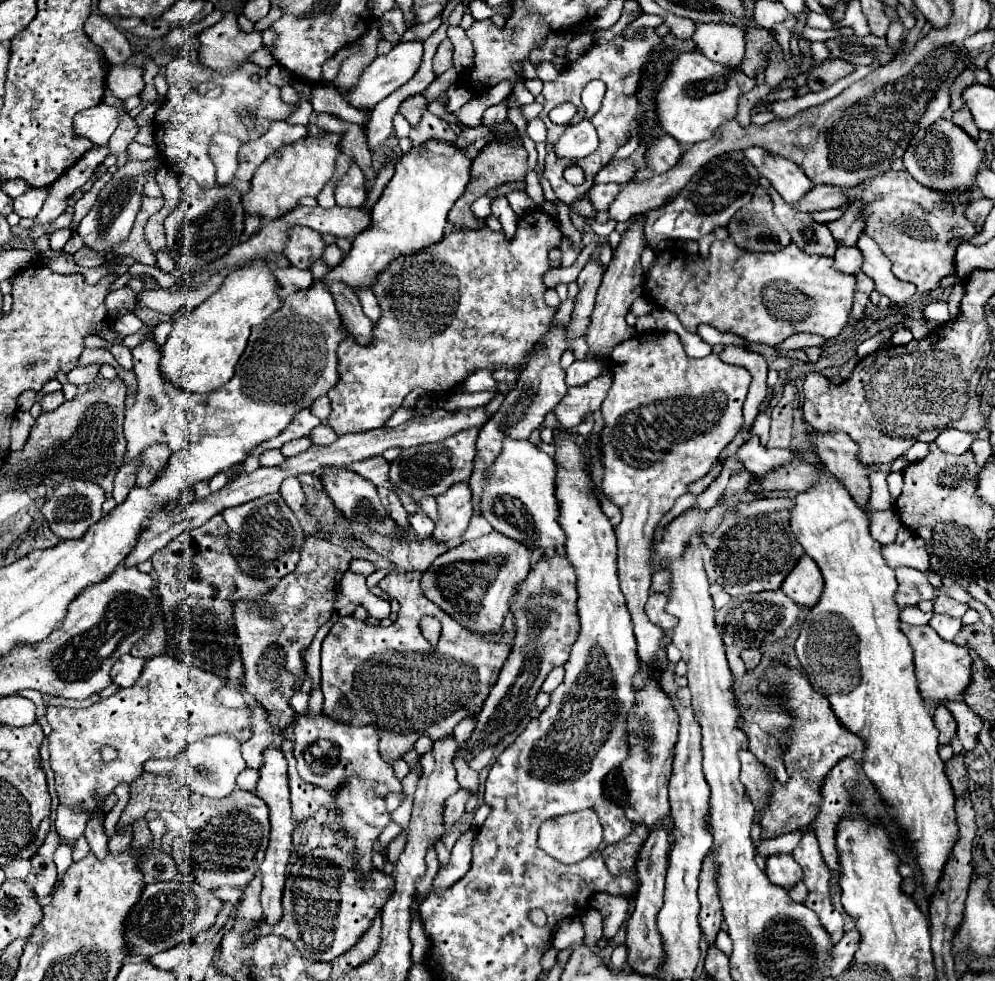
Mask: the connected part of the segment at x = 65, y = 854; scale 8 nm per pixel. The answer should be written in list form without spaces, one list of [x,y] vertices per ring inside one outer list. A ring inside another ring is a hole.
[[[69,844],[59,845],[54,853],[53,860],[54,863],[56,864],[58,880],[62,880],[62,876],[73,862],[72,848],[70,847],[70,845]]]

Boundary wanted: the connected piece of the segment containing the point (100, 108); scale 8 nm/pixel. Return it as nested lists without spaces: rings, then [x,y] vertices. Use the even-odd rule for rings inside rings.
[[[100,102],[98,106],[76,114],[72,132],[80,138],[92,140],[96,146],[108,144],[110,136],[118,128],[118,116],[120,116],[120,108]]]

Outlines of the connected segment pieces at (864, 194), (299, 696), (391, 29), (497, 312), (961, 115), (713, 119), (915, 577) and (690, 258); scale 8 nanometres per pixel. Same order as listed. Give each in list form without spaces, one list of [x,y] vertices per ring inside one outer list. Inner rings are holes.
[[[888,170],[868,182],[844,190],[848,204],[866,202],[862,206],[864,230],[862,234],[872,238],[880,250],[892,262],[892,274],[898,280],[912,282],[918,292],[932,292],[940,286],[940,280],[954,274],[954,254],[950,240],[966,236],[968,240],[976,236],[974,224],[966,218],[966,206],[970,204],[970,192],[952,190],[938,192],[928,186],[920,186],[906,170]],[[914,236],[934,236],[930,240]]]
[[[298,692],[290,699],[290,705],[297,714],[303,714],[307,711],[309,699],[309,693]]]
[[[394,8],[390,12],[386,12],[382,18],[380,18],[380,28],[384,30],[384,38],[396,46],[402,38],[402,34],[406,32],[406,24],[404,24],[404,18],[402,18],[402,10]]]
[[[528,212],[520,218],[512,240],[506,240],[502,232],[492,232],[490,228],[450,232],[442,242],[418,254],[392,260],[390,266],[376,276],[372,286],[382,312],[372,328],[372,342],[362,346],[344,328],[346,338],[336,350],[340,380],[328,392],[332,406],[328,426],[332,426],[338,436],[368,432],[380,428],[414,388],[422,388],[432,400],[440,400],[480,368],[492,372],[498,368],[518,370],[526,354],[548,332],[556,314],[556,308],[544,302],[546,286],[542,284],[542,274],[550,268],[548,252],[556,248],[560,240],[562,234],[552,216]]]
[[[960,110],[960,112],[956,112],[956,114],[952,114],[952,122],[956,124],[956,126],[960,126],[968,136],[972,136],[972,140],[976,140],[978,142],[978,128],[976,128],[976,124],[972,122],[972,116],[968,114],[968,110]]]
[[[682,52],[672,62],[656,94],[656,118],[666,134],[676,138],[682,146],[692,146],[712,138],[720,124],[734,120],[738,98],[740,88],[728,66],[708,60],[702,52]]]
[[[900,566],[896,568],[896,580],[898,588],[894,600],[900,608],[914,606],[922,600],[934,600],[938,596],[938,590],[928,581],[927,572]]]
[[[732,238],[714,240],[708,258],[700,254],[684,254],[680,248],[656,252],[654,262],[646,268],[644,292],[650,302],[668,308],[678,316],[688,332],[696,332],[700,324],[710,324],[720,332],[732,332],[748,342],[778,346],[788,336],[798,332],[820,334],[824,338],[836,338],[848,322],[848,314],[854,298],[854,276],[836,272],[832,258],[808,256],[796,244],[788,244],[776,252],[744,252]]]

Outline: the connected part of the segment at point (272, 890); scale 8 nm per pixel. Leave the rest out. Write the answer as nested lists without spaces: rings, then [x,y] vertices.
[[[270,746],[264,752],[264,766],[260,768],[260,782],[256,794],[270,808],[270,846],[266,850],[266,858],[260,866],[262,872],[262,910],[268,926],[276,926],[282,918],[282,892],[286,880],[286,866],[290,860],[290,840],[292,840],[292,816],[290,816],[290,788],[286,776],[286,758],[278,746]]]

